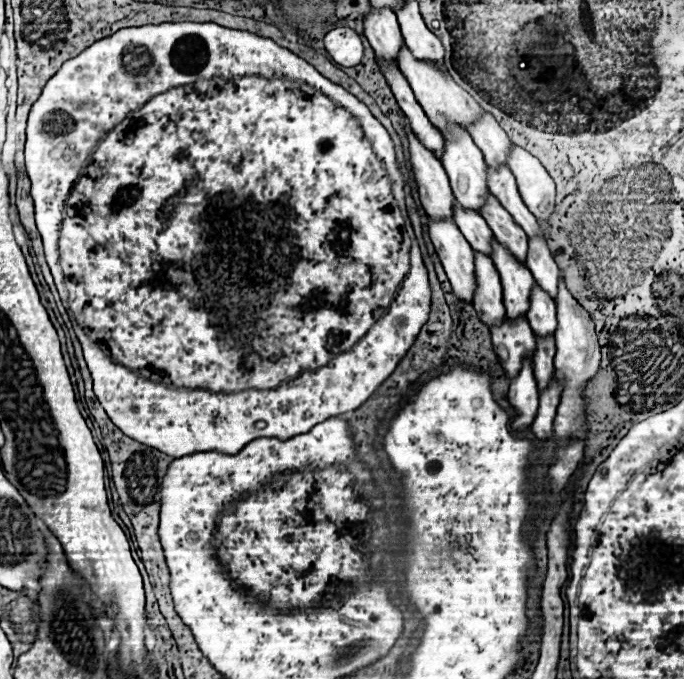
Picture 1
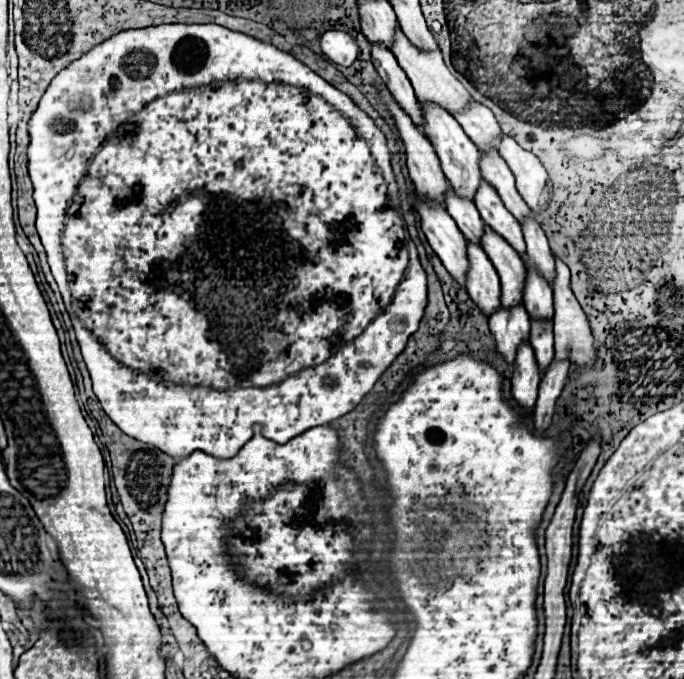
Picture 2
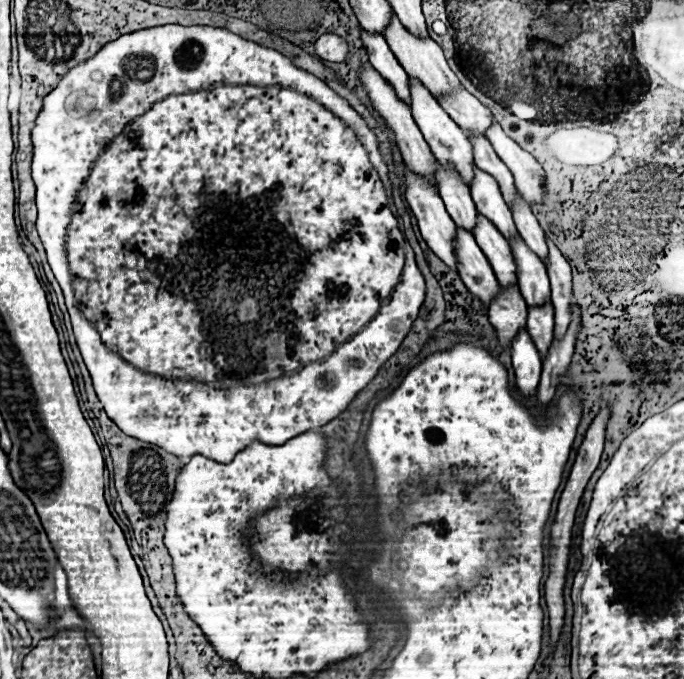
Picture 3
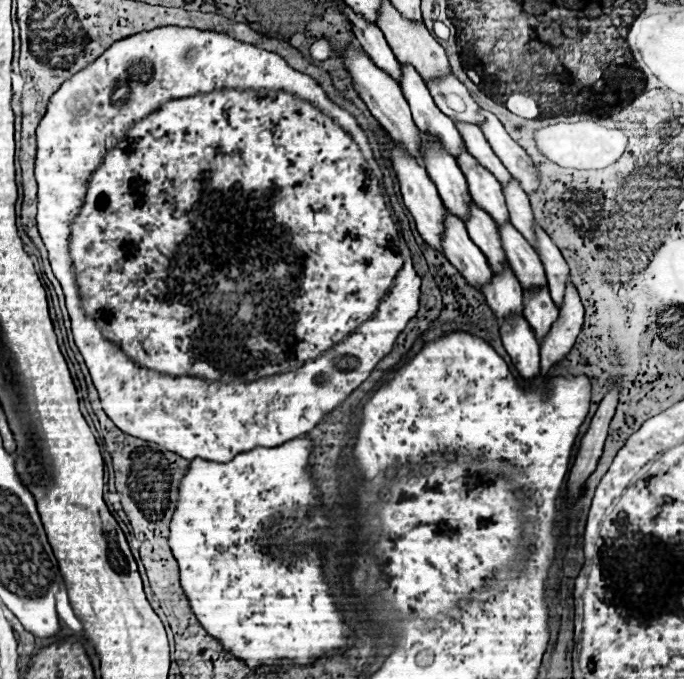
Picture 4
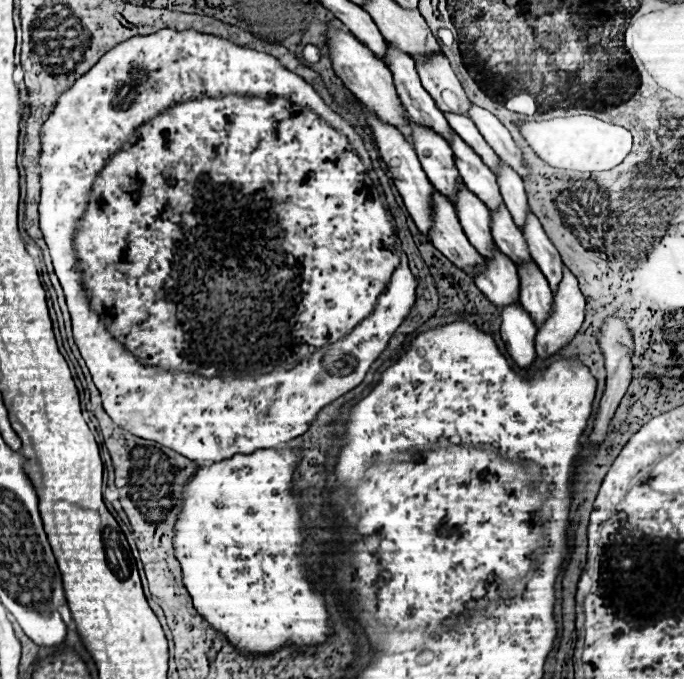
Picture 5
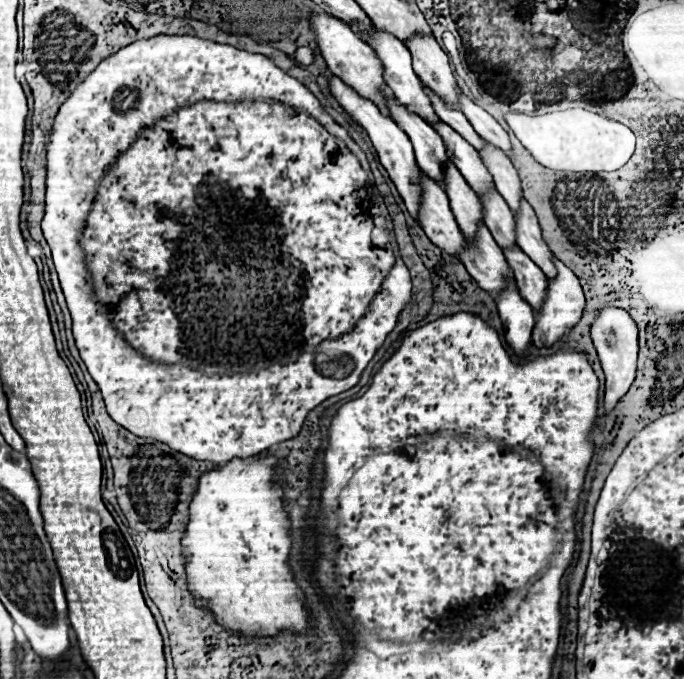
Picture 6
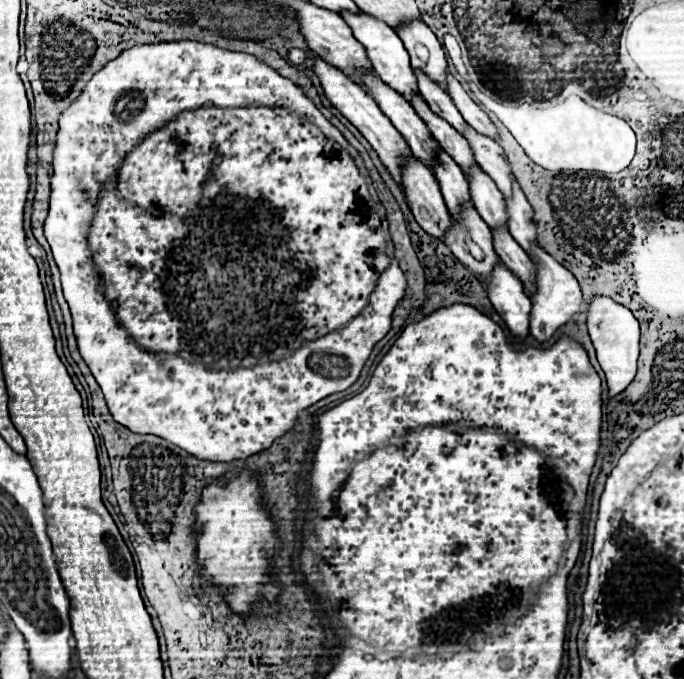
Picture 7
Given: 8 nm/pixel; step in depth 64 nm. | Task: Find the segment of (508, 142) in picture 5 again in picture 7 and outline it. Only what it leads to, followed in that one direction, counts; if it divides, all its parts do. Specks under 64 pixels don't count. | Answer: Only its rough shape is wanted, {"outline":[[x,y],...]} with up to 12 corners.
{"outline":[[452,74],[446,86],[466,124],[482,134],[498,136],[486,112],[466,94]]}

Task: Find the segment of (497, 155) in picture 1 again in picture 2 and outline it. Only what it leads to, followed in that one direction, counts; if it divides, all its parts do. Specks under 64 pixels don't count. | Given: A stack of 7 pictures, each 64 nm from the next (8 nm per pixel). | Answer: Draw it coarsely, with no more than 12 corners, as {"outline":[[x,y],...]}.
{"outline":[[470,100],[452,114],[478,148],[496,148],[500,126]]}

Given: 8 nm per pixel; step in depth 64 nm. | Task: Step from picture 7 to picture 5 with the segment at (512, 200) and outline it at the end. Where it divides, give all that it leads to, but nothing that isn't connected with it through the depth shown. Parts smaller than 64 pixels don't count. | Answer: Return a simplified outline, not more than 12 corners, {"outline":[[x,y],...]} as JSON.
{"outline":[[526,216],[522,236],[550,288],[562,278],[562,260],[538,218]]}

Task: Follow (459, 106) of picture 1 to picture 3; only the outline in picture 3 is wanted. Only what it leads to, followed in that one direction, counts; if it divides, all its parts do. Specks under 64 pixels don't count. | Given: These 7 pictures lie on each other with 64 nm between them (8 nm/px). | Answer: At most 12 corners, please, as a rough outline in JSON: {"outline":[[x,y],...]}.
{"outline":[[392,12],[384,32],[402,68],[432,94],[460,86],[444,50]]}

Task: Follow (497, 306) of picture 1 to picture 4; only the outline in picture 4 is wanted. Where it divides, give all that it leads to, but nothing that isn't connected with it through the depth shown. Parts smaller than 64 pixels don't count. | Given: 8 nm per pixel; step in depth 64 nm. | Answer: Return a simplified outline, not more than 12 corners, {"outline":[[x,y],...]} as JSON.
{"outline":[[446,210],[444,256],[480,288],[492,270],[464,222]]}

